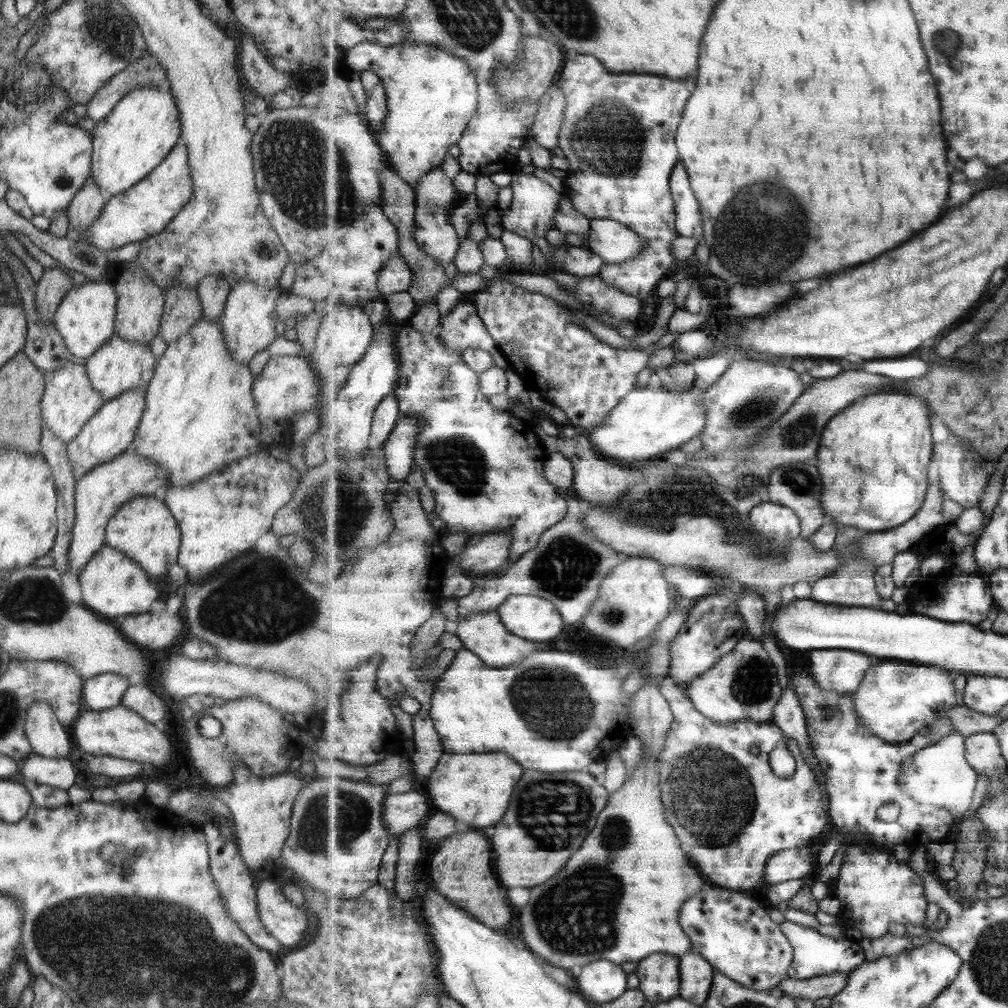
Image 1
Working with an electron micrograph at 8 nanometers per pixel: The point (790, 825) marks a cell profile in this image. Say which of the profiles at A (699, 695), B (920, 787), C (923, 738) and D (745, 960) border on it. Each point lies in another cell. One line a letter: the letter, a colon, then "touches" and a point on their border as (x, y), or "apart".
A: touches (720, 722)
B: apart
C: touches (826, 805)
D: touches (724, 886)

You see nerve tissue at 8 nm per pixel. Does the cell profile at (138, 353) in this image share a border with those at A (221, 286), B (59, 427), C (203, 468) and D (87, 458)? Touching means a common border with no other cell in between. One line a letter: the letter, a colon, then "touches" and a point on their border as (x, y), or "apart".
A: apart
B: touches (91, 385)
C: touches (151, 374)
D: touches (125, 390)

